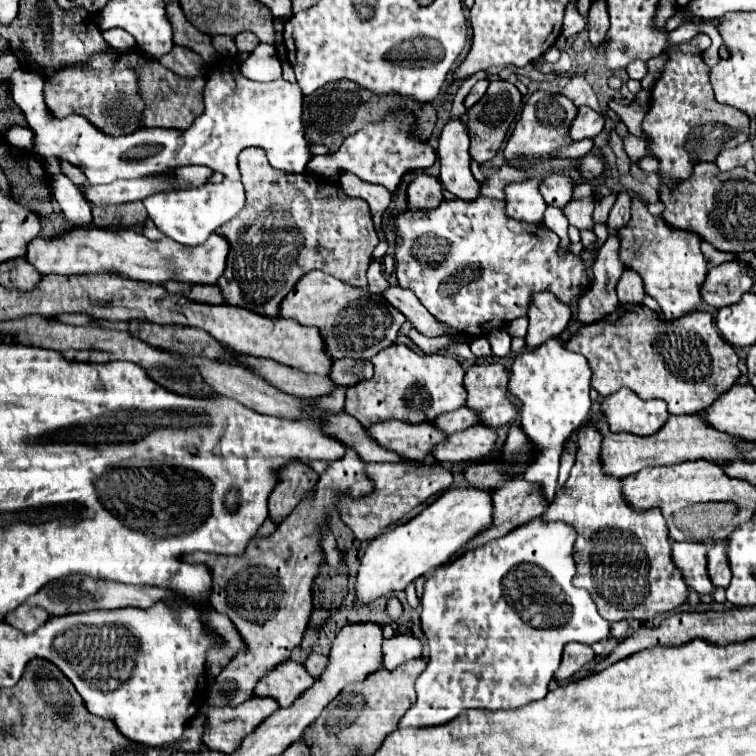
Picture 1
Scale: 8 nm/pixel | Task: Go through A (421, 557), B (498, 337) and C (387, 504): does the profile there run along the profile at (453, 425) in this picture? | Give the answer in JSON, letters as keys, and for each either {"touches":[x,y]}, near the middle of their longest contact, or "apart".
{"A":"apart","B":"apart","C":"apart"}

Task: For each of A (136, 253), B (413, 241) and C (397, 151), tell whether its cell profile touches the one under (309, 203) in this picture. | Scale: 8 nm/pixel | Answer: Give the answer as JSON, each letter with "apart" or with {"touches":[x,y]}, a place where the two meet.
{"A":{"touches":[228,253]},"B":"apart","C":{"touches":[316,175]}}

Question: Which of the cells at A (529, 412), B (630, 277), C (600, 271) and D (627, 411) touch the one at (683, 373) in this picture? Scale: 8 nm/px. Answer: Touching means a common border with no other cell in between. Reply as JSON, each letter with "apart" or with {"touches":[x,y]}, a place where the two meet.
{"A":{"touches":[586,360]},"B":{"touches":[630,303]},"C":{"touches":[603,316]},"D":{"touches":[641,397]}}

